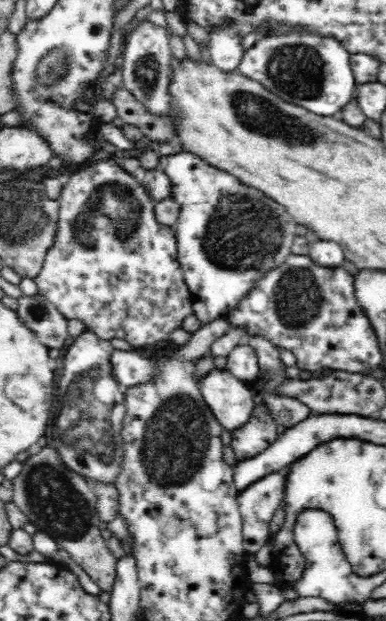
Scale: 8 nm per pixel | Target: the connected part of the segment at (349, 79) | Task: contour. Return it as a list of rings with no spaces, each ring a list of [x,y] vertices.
[[[298,30],[282,36],[266,36],[243,54],[239,72],[246,78],[256,79],[270,93],[278,94],[284,102],[294,102],[306,110],[332,116],[354,98],[355,78],[350,66],[349,51],[338,39],[316,35],[314,31]]]

